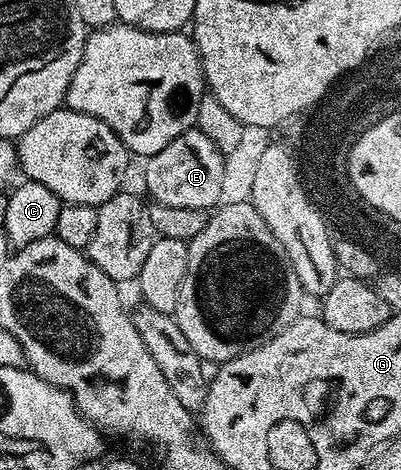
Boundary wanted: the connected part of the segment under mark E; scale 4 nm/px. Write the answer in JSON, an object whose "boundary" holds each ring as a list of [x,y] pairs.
{"boundary":[[[191,130],[172,138],[164,150],[160,150],[155,156],[149,157],[146,164],[146,188],[150,191],[150,200],[164,206],[188,206],[210,210],[219,203],[220,186],[224,177],[225,159],[224,153],[212,143],[204,134],[197,130]]]}

